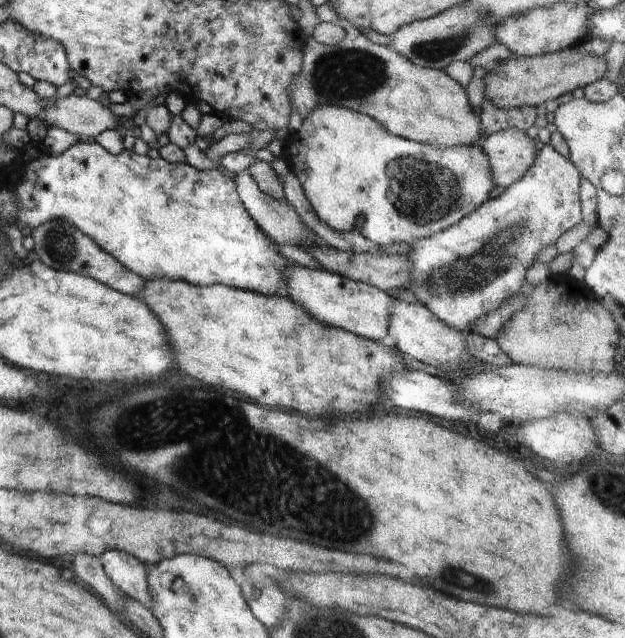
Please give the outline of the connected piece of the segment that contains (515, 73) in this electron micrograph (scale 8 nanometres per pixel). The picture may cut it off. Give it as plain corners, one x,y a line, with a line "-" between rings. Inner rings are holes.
577,48
564,49
560,52
547,52
542,56
519,57
512,55
499,68
485,72
485,97
497,108
537,107
567,92
588,86
607,74
606,58
585,54

